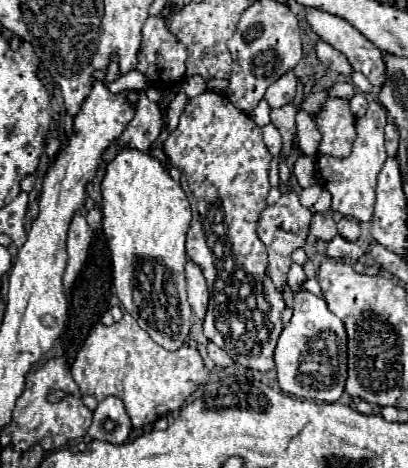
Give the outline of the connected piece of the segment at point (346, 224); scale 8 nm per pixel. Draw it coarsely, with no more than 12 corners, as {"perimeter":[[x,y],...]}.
{"perimeter":[[338,220],[338,234],[350,242],[360,238],[360,224]]}

